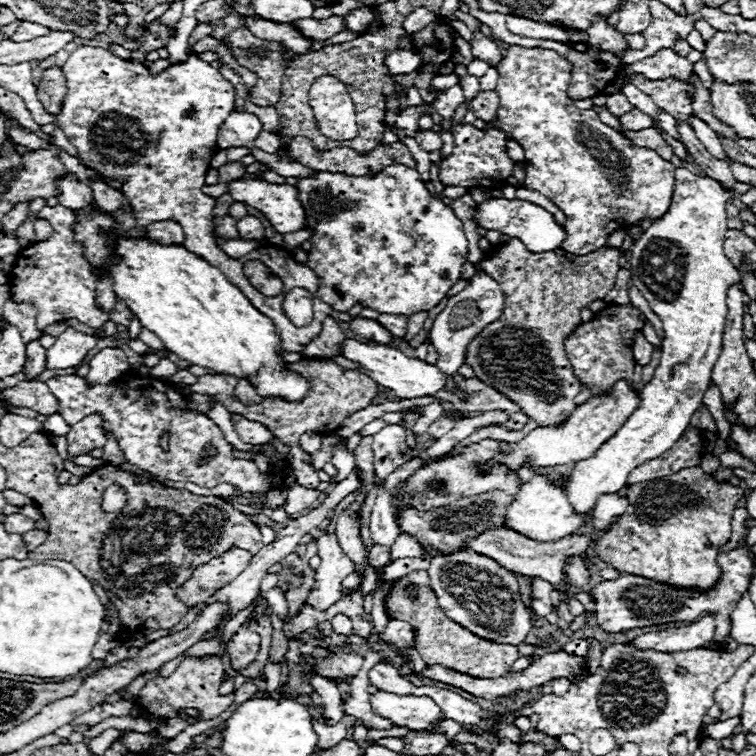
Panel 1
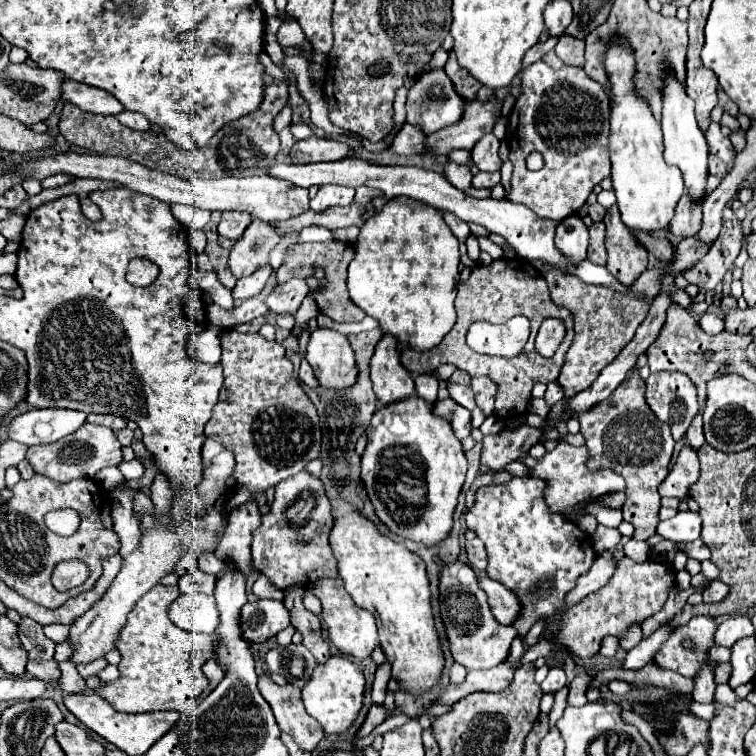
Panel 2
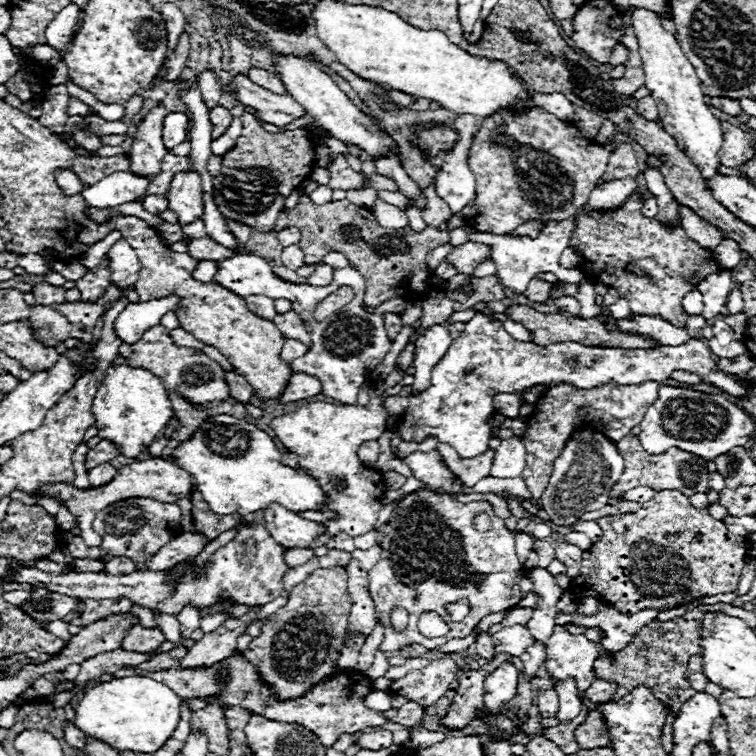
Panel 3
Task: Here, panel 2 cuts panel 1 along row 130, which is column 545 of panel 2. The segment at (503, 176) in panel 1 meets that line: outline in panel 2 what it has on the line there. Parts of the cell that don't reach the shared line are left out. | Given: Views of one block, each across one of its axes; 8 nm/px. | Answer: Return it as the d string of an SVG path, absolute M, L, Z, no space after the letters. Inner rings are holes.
M558 442L556 450L544 454L544 458L538 460L538 464L534 468L530 468L530 476L536 476L546 482L544 498L546 498L548 510L552 510L556 514L564 514L568 508L576 506L578 502L590 502L608 492L626 490L624 478L620 478L620 474L616 474L614 470L600 468L596 472L590 472L586 466L588 458L590 458L590 454L588 454L586 446L570 446L566 442Z

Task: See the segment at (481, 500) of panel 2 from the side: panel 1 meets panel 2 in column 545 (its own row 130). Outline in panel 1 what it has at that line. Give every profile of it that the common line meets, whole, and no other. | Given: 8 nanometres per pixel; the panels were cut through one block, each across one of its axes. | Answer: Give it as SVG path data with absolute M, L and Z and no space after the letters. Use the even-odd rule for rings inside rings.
M510 46L506 56L496 66L498 84L496 92L500 96L500 106L496 120L488 122L482 130L498 128L518 142L524 150L525 180L522 186L542 192L554 206L558 206L566 216L566 240L562 248L566 252L584 256L602 248L610 234L616 230L626 230L628 226L640 226L644 218L658 220L664 216L672 202L674 190L674 166L660 158L650 148L638 148L622 136L622 132L600 122L596 112L580 112L574 100L568 98L568 86L572 80L572 64L568 58L554 50L542 48L522 48Z

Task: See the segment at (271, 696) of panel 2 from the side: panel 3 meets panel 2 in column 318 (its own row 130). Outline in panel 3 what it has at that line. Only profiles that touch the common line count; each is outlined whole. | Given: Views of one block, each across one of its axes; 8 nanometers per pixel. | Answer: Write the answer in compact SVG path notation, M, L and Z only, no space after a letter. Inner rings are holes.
M722 122L724 130L724 146L720 150L720 160L726 168L742 166L748 160L754 158L754 142L752 136L738 126L732 126L730 122Z

